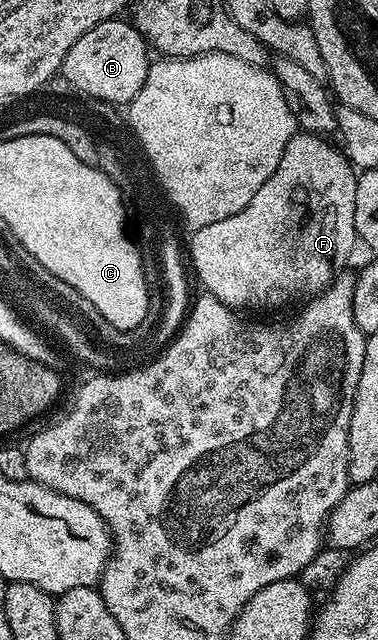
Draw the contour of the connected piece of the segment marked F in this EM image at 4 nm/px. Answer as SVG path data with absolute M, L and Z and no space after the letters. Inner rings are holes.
M296 131L293 138L289 138L289 146L285 146L285 154L281 154L281 162L277 162L277 170L273 170L273 174L269 178L269 182L265 182L265 186L261 186L261 190L257 190L257 194L253 194L249 206L245 206L245 210L241 210L237 214L233 214L229 218L221 218L221 222L209 222L209 226L201 226L194 229L191 235L191 256L189 252L189 264L199 275L199 280L204 284L206 291L210 295L215 296L221 303L230 306L235 310L247 310L243 308L283 308L286 304L291 304L294 300L298 302L306 302L313 296L324 292L335 280L336 276L344 271L343 268L347 264L347 259L351 256L351 251L357 245L357 237L355 234L355 203L357 202L357 172L352 168L351 161L343 155L338 147L335 148L330 144L330 139L324 138L322 135L315 135L312 132Z

